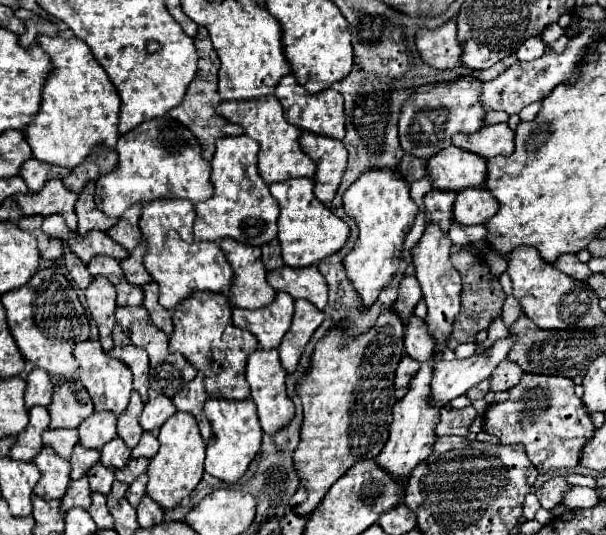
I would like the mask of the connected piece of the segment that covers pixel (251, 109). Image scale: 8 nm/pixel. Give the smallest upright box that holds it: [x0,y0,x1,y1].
[218,94,316,184]

